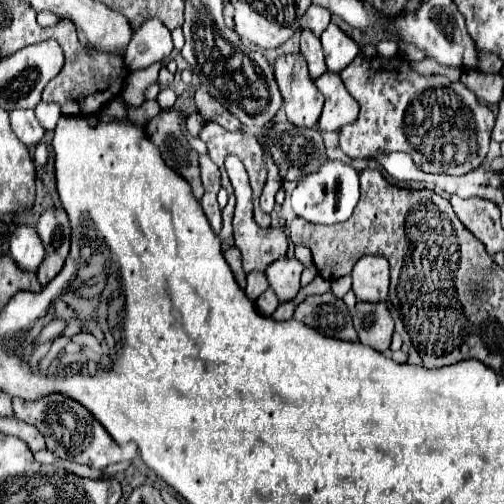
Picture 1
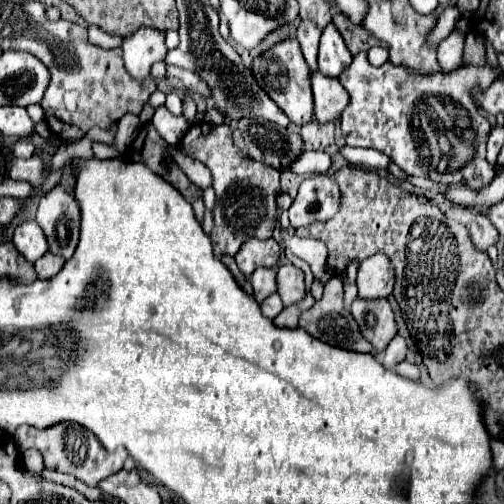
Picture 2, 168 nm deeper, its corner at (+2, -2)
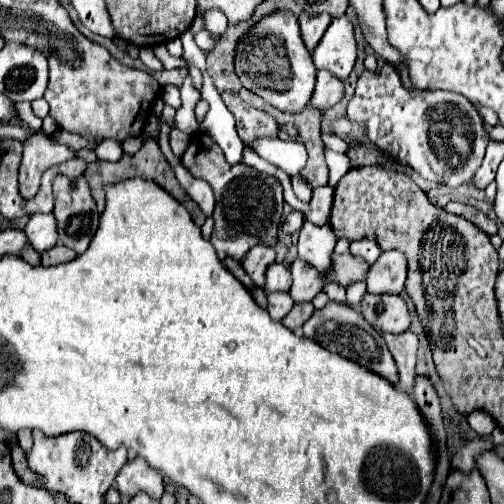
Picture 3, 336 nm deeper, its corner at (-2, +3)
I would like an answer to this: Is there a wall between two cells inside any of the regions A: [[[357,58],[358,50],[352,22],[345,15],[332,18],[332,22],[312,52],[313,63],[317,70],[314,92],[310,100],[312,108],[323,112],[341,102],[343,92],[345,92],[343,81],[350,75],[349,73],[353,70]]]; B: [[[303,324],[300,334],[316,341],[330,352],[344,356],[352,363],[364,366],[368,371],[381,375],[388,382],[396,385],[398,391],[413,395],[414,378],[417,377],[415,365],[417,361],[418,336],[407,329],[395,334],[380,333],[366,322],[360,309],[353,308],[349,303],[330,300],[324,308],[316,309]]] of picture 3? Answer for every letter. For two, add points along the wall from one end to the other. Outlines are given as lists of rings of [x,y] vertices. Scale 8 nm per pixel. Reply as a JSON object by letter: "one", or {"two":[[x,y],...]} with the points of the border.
{"A":{"two":[[317,70],[319,68],[326,69],[342,81]]},"B":{"two":[[382,333],[381,335],[390,351],[397,370],[396,385]]}}

